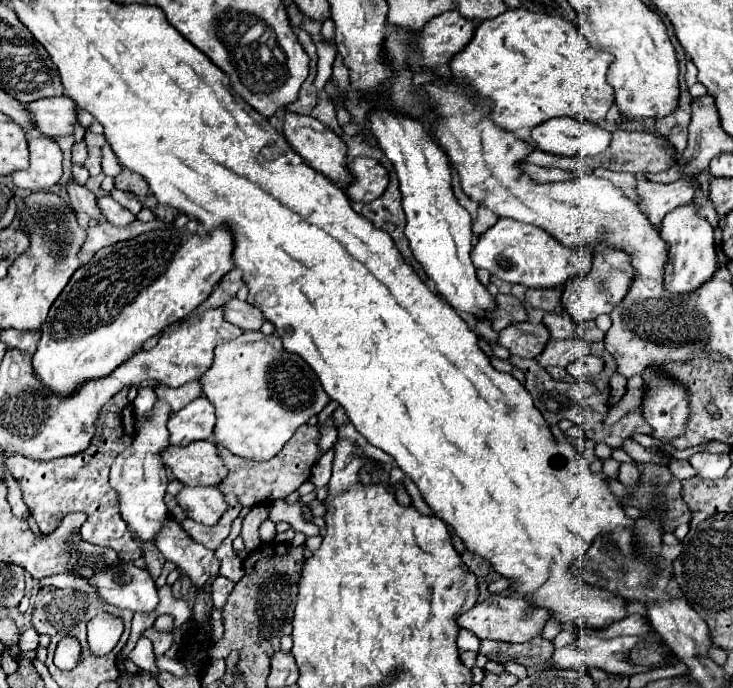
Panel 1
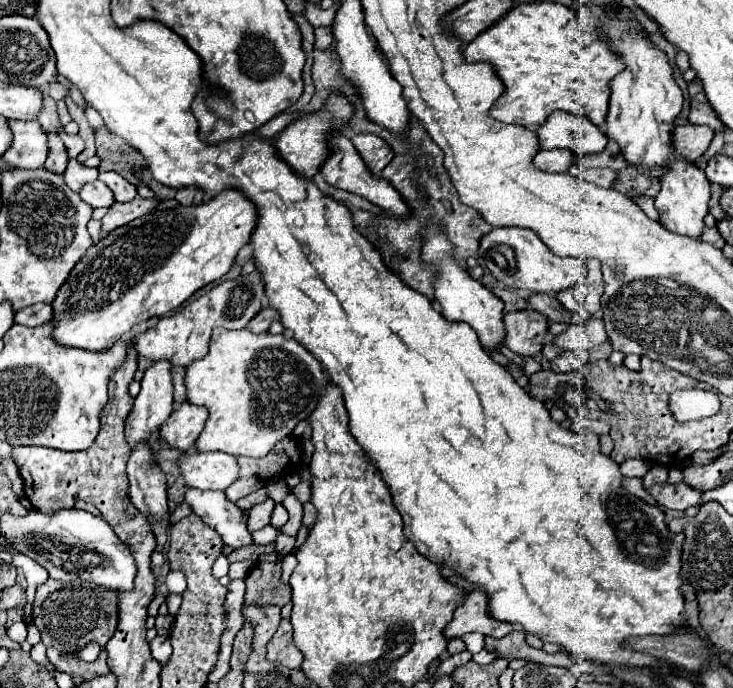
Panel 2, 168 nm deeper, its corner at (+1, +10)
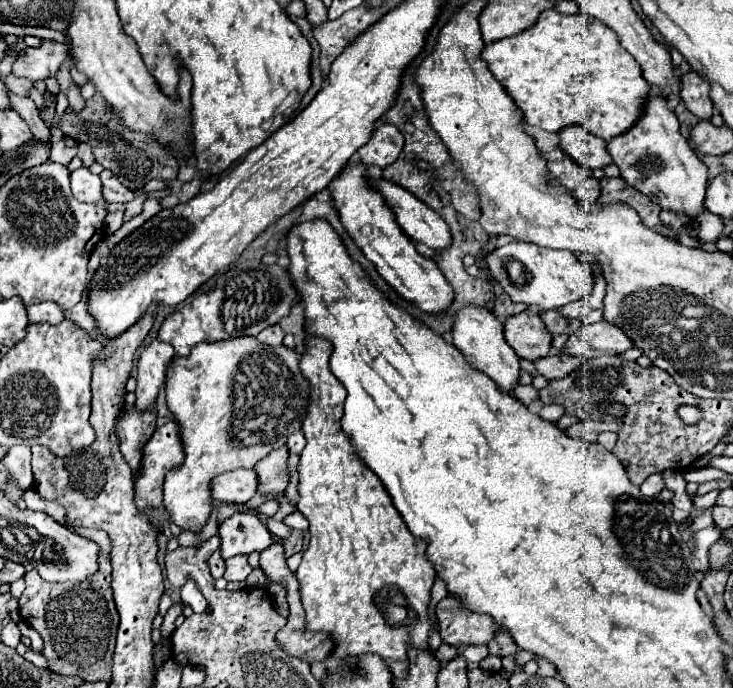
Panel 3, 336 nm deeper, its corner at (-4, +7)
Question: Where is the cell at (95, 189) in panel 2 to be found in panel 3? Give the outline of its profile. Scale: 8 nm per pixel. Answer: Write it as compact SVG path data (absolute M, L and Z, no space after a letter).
M80 167L70 173L70 187L78 201L84 203L96 203L104 197L100 197L100 177L90 173L88 167Z

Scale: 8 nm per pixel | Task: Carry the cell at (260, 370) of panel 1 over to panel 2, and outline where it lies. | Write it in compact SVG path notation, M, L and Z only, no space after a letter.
M215 328L211 338L209 354L187 366L185 386L187 400L197 406L209 408L209 418L201 436L195 442L197 450L223 450L231 456L251 456L263 458L271 448L291 434L297 422L311 416L315 410L323 388L329 384L329 378L323 366L311 356L297 340L285 334L253 334L251 330L225 330Z

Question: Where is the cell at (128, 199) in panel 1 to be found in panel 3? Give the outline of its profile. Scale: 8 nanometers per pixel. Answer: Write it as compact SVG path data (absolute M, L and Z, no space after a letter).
M102 171L100 173L102 179L102 195L108 203L128 203L134 193L130 189L126 189L114 175L112 171Z

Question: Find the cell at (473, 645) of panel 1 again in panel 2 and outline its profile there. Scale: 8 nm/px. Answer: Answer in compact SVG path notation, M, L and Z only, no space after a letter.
M463 634L463 642L467 644L467 650L471 652L471 654L477 654L477 652L481 652L483 650L483 634Z

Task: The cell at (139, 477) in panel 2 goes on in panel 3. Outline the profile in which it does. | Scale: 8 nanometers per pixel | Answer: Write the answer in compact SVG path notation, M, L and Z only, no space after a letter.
M124 405L120 419L116 421L116 437L120 439L120 453L130 463L132 471L140 467L140 447L148 441L148 435L156 429L154 411L138 411Z

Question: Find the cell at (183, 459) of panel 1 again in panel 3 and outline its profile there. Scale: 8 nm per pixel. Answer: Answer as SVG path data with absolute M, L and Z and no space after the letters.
M236 469L212 481L212 495L222 503L248 503L258 491L258 477L252 469Z

